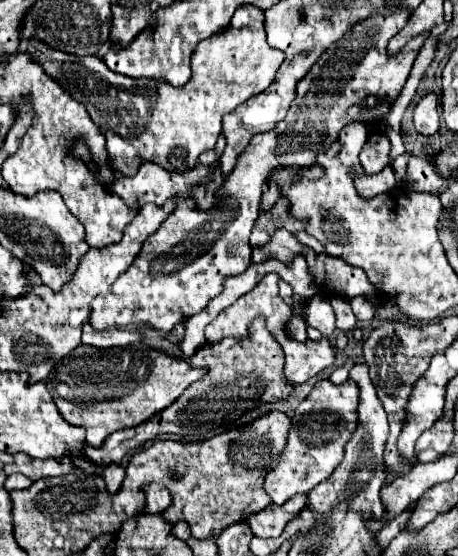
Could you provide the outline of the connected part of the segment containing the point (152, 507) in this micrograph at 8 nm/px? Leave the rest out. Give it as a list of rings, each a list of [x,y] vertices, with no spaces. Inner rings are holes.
[[[161,483],[145,485],[143,491],[147,493],[147,505],[143,507],[143,513],[163,513],[171,505],[171,493]]]

